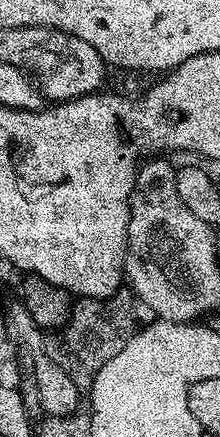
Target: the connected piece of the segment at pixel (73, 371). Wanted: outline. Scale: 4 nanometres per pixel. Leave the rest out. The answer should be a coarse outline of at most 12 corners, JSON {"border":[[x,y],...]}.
{"border":[[134,298],[74,300],[47,355],[88,386],[135,332]]}

